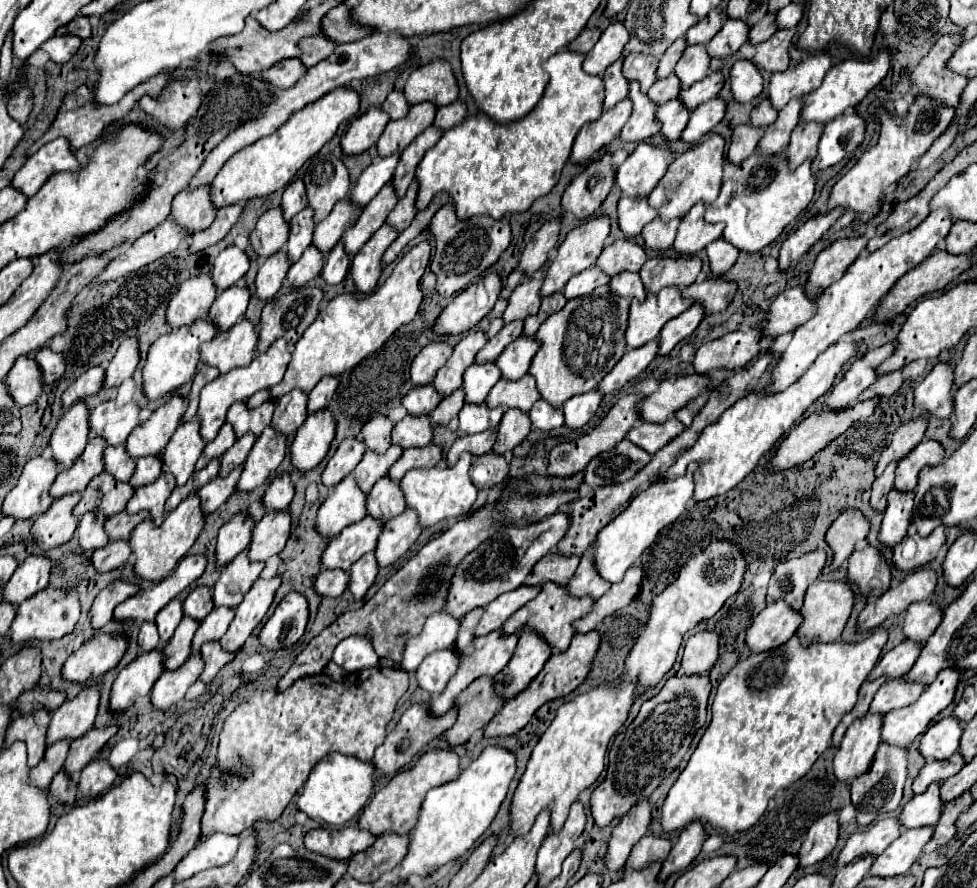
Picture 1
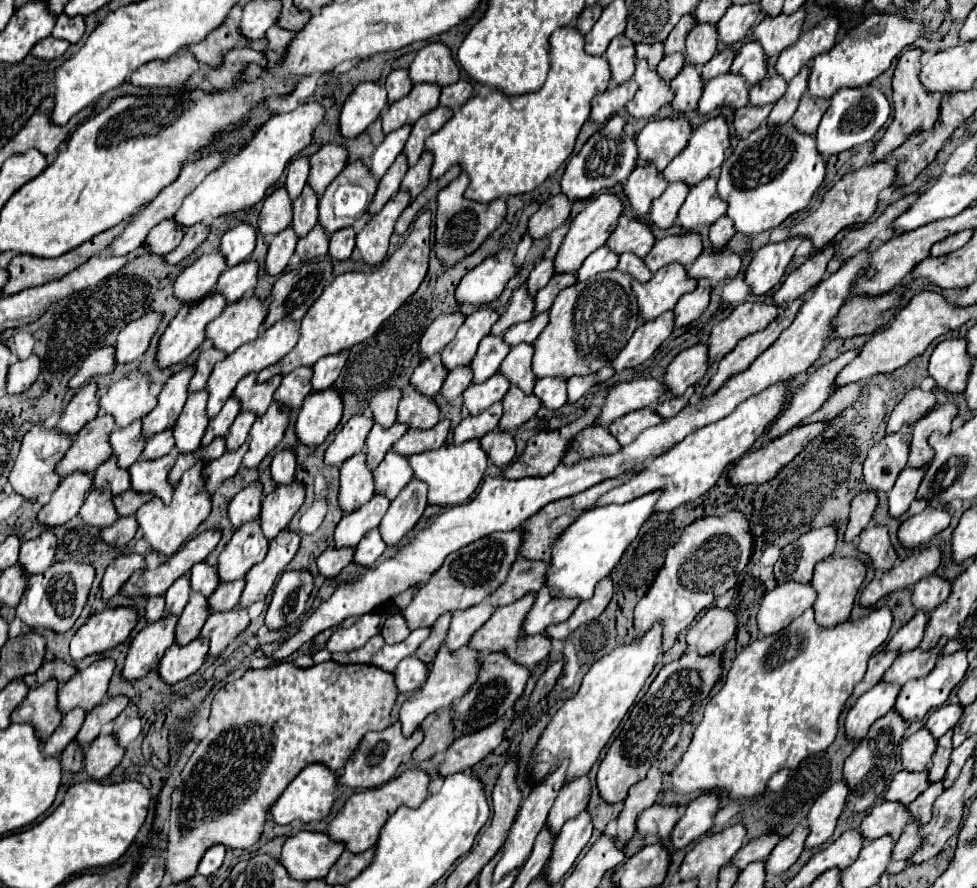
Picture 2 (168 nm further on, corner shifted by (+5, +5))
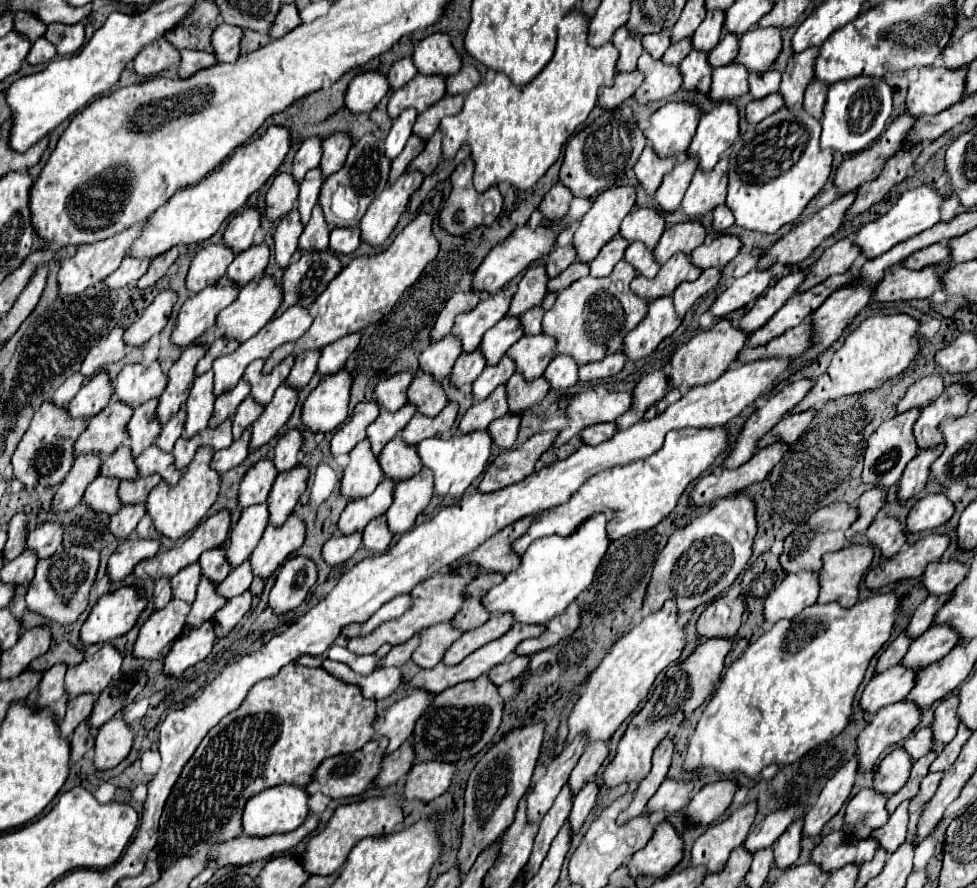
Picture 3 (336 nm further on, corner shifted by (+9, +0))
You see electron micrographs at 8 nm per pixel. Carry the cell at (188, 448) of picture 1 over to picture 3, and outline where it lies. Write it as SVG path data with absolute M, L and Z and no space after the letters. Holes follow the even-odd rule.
M209 370L203 376L195 378L195 384L191 388L191 394L185 402L185 426L183 426L183 438L193 438L201 430L207 428L207 422L213 414L213 372Z

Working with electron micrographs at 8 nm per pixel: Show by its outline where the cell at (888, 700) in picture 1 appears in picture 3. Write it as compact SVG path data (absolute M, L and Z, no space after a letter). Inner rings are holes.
M931 626L923 636L915 638L901 664L909 670L923 670L939 662L959 642L959 634L949 626Z

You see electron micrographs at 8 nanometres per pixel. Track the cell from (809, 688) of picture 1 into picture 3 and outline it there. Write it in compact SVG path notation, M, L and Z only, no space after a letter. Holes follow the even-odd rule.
M891 592L873 594L871 598L857 602L853 608L841 608L837 602L823 606L813 604L799 612L793 620L779 620L771 630L749 644L749 648L727 668L689 742L683 772L695 774L711 768L723 776L741 772L747 778L757 778L763 768L771 764L787 766L797 762L815 746L841 734L841 730L849 724L851 704L869 660L891 636L897 608L899 600Z

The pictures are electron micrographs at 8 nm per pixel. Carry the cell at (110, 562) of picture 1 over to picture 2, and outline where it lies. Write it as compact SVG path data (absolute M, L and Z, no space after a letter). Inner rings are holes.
M127 515L127 517L119 517L113 525L109 525L107 529L103 529L101 537L109 545L125 547L135 537L137 529L139 529L139 523L137 523L135 515Z

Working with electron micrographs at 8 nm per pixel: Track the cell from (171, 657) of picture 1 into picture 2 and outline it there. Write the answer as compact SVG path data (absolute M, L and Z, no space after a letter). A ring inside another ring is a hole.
M193 591L191 599L189 599L187 607L183 609L183 615L179 619L179 625L177 625L177 631L175 631L175 635L177 635L175 641L179 645L193 641L199 635L199 631L205 625L209 615L211 615L211 607L209 607L207 597L201 595L199 591Z

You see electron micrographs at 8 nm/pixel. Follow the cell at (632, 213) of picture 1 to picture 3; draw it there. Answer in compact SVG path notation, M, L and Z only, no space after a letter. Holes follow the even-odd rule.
M649 146L641 152L633 172L635 172L635 178L639 182L639 186L649 194L653 196L653 192L657 192L663 176L667 172L671 172L671 166L675 166L675 158L659 158Z

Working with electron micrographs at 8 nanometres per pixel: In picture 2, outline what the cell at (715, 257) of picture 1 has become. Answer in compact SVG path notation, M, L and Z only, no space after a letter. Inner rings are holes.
M723 215L723 217L719 217L719 219L711 225L711 229L709 229L709 239L711 239L711 243L713 243L715 249L721 249L721 247L727 245L727 241L733 237L733 233L735 233L733 221L731 221L727 215Z

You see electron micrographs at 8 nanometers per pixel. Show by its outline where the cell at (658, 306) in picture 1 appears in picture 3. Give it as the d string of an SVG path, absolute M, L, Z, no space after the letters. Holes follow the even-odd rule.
M675 254L671 260L661 264L661 270L653 280L637 276L631 282L631 292L645 298L647 302L653 302L657 298L671 296L681 282L693 282L699 278L699 274L701 270L695 268L685 254Z

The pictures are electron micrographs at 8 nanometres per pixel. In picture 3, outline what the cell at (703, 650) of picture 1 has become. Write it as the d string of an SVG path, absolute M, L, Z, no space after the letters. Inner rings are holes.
M717 598L711 602L697 620L699 640L707 638L733 638L741 626L745 602L741 598Z

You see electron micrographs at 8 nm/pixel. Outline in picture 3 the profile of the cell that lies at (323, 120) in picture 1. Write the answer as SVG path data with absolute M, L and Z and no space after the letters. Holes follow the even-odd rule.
M269 126L261 138L239 146L227 162L217 166L201 182L177 190L159 210L151 214L149 226L135 240L127 254L139 258L155 258L177 244L191 244L211 238L223 220L245 208L251 194L255 194L273 174L277 174L291 148L291 128L289 126Z

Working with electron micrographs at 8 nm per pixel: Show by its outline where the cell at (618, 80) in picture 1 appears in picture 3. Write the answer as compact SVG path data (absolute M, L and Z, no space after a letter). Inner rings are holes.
M621 26L615 34L611 44L619 50L619 60L617 60L617 72L633 72L637 66L637 58L643 54L641 48L641 38L631 34L625 26Z

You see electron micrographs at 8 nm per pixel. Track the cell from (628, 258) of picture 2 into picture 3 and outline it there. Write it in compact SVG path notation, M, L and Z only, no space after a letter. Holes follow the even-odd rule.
M641 242L629 244L629 248L625 252L625 260L637 270L639 276L645 276L645 278L655 278L657 276L659 264L653 260L653 254Z

